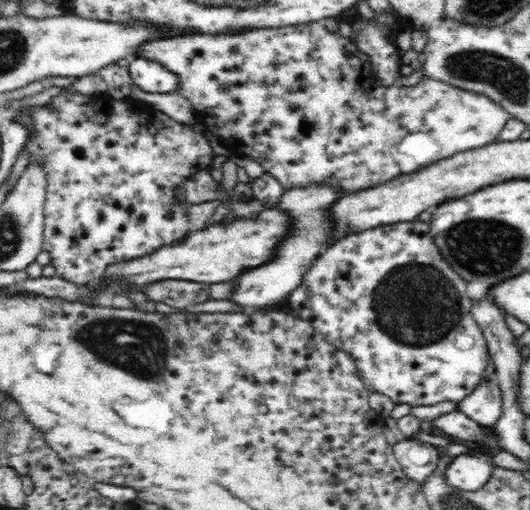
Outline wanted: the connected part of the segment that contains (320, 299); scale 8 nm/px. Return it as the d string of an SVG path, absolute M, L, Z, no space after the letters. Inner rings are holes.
M418 220L392 223L346 235L328 246L322 255L317 258L316 263L305 273L300 286L289 296L287 309L295 316L306 320L317 332L324 335L328 342L334 344L336 348L352 356L362 383L365 384L371 393L382 393L395 404L409 404L412 407L436 405L446 401L460 404L478 386L480 376L482 376L482 372L484 372L484 368L488 364L487 342L480 326L471 316L472 299L466 292L467 285L468 282L463 280L440 254L440 249L434 244L432 237L429 235L429 223Z

